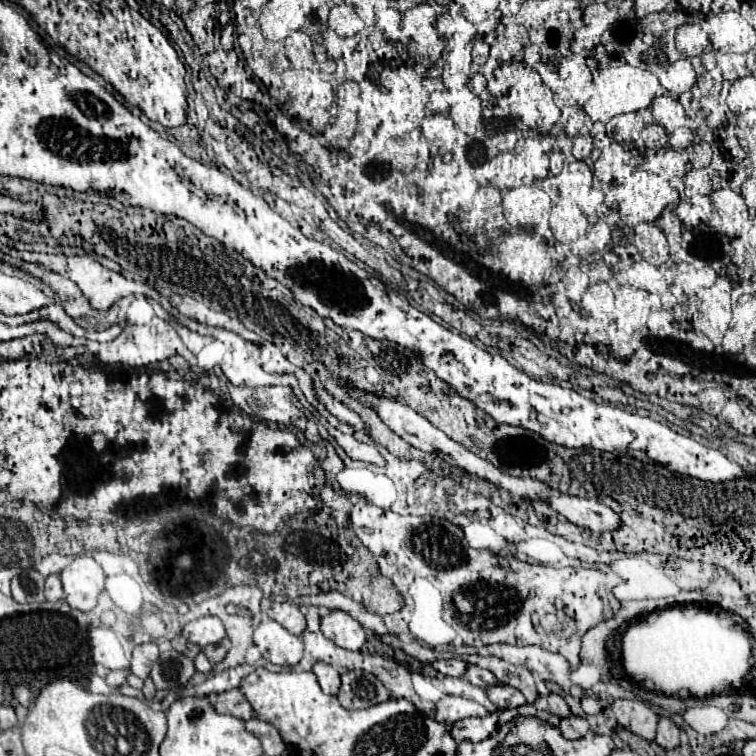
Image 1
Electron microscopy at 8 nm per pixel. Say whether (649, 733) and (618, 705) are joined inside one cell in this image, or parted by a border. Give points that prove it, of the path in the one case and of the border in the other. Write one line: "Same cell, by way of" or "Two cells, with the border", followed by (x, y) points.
Same cell, by way of (635, 718)

